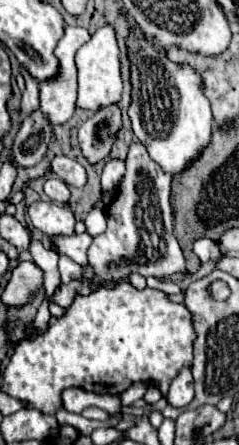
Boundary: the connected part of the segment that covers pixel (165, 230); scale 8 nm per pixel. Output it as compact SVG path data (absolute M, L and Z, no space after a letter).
M141 142L129 146L125 158L127 172L119 186L117 196L105 210L107 216L107 230L93 238L89 248L89 268L91 276L89 286L83 284L83 278L71 280L69 284L61 284L59 292L55 292L49 300L59 306L71 306L77 296L87 296L101 286L127 282L129 274L137 272L141 276L155 276L155 278L169 278L171 274L187 274L183 252L173 236L173 208L169 204L171 196L171 176L159 172L159 164L155 164L147 148Z

